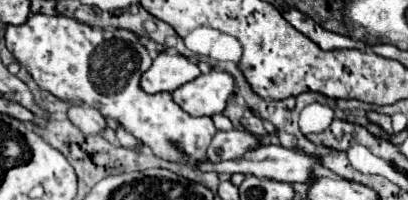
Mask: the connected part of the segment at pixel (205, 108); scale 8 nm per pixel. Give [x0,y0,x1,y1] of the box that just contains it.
[173,71,235,115]

